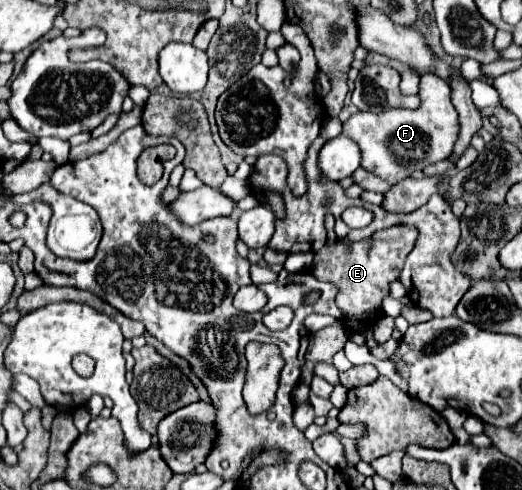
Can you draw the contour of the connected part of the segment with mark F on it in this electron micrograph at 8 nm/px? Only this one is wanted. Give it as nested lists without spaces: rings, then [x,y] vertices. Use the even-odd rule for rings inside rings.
[[[422,75],[418,95],[422,99],[422,107],[416,111],[410,111],[410,109],[390,109],[384,113],[362,113],[362,111],[358,111],[342,127],[342,133],[360,145],[362,167],[366,171],[372,171],[374,175],[386,179],[392,185],[410,177],[410,173],[416,169],[422,171],[428,163],[448,159],[452,149],[454,149],[454,143],[458,139],[458,113],[450,101],[450,85],[438,75]]]

